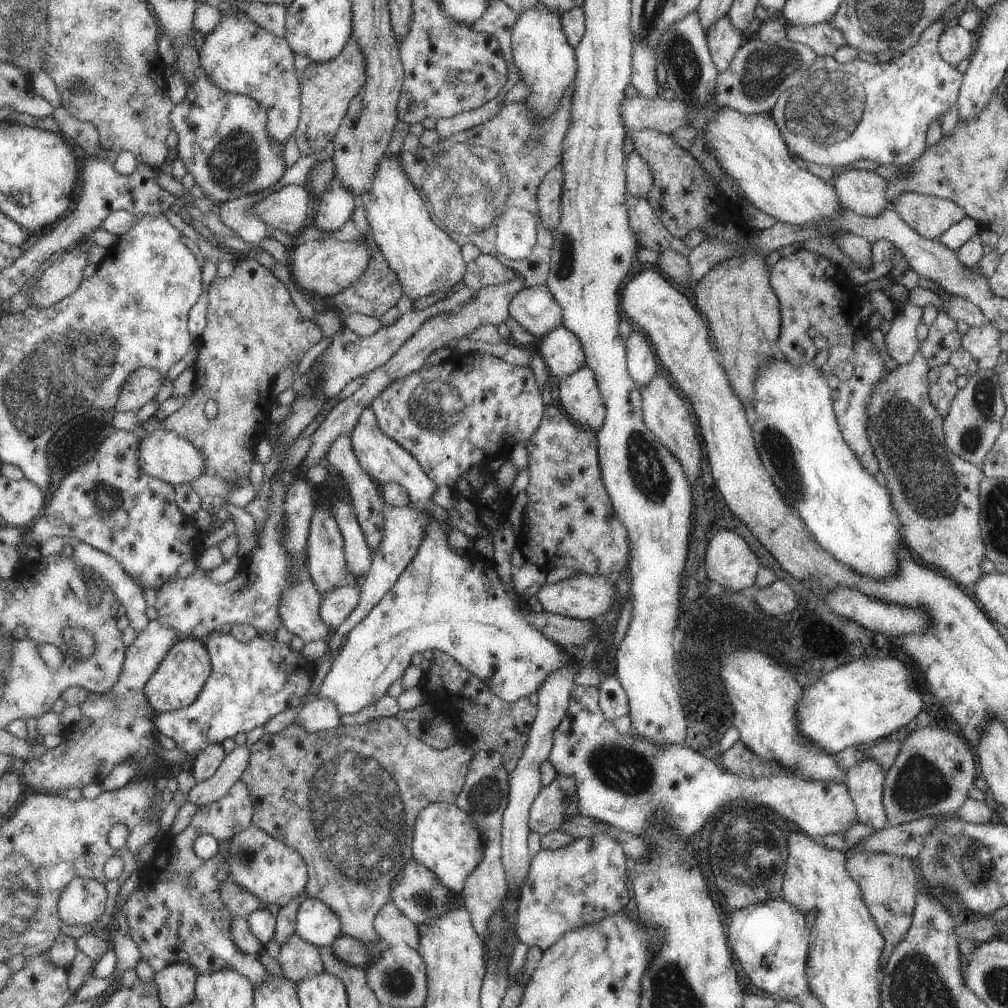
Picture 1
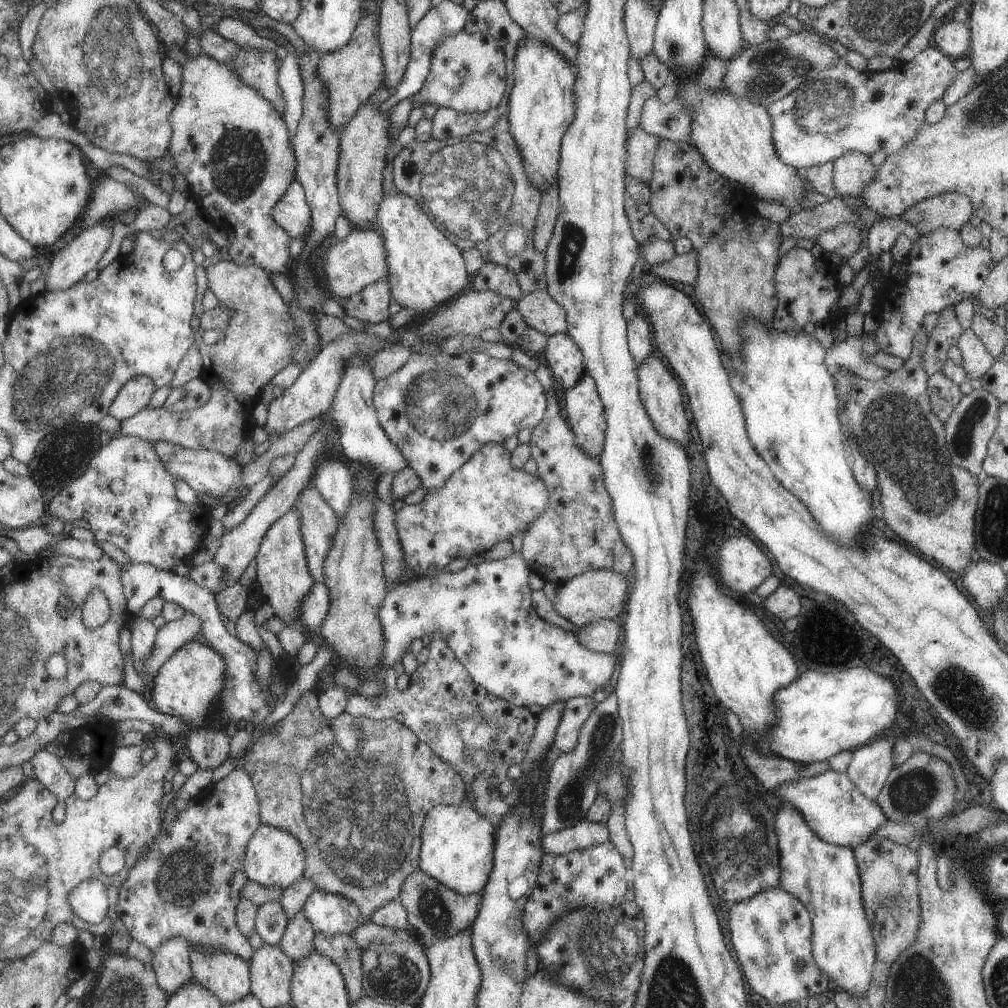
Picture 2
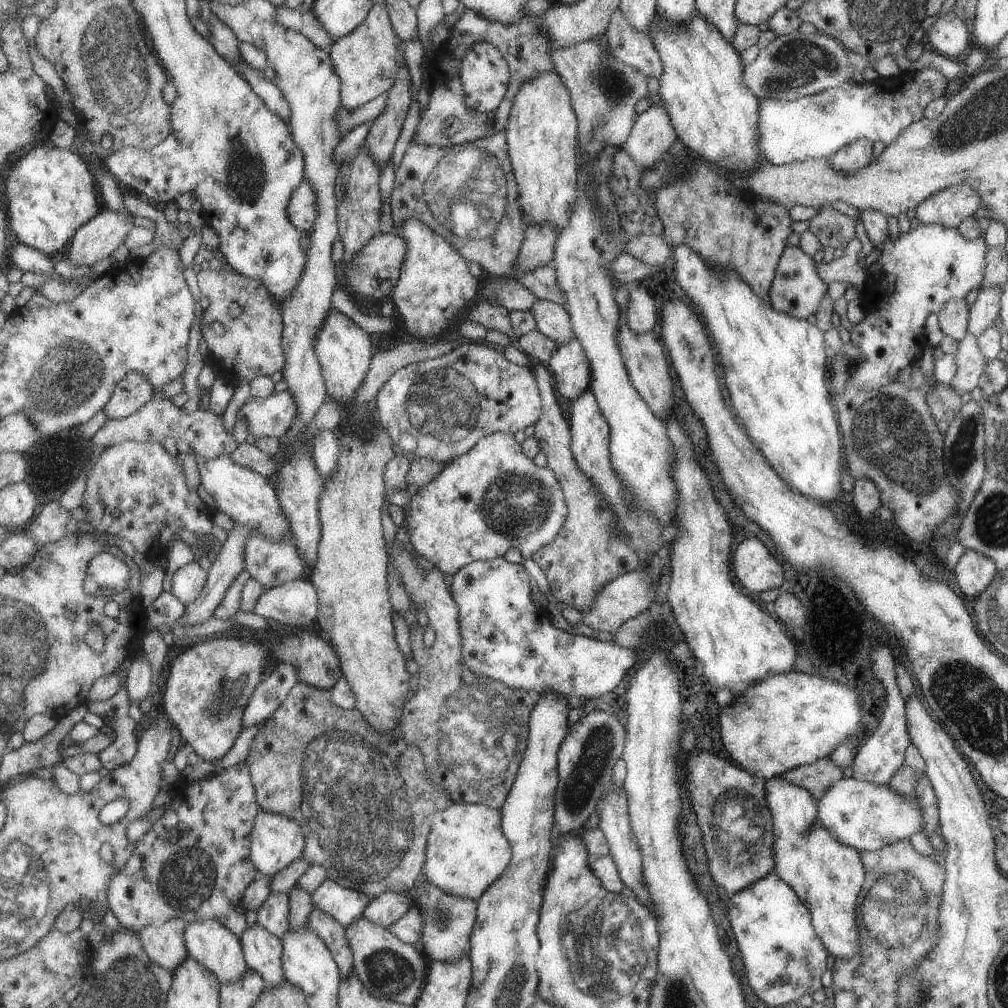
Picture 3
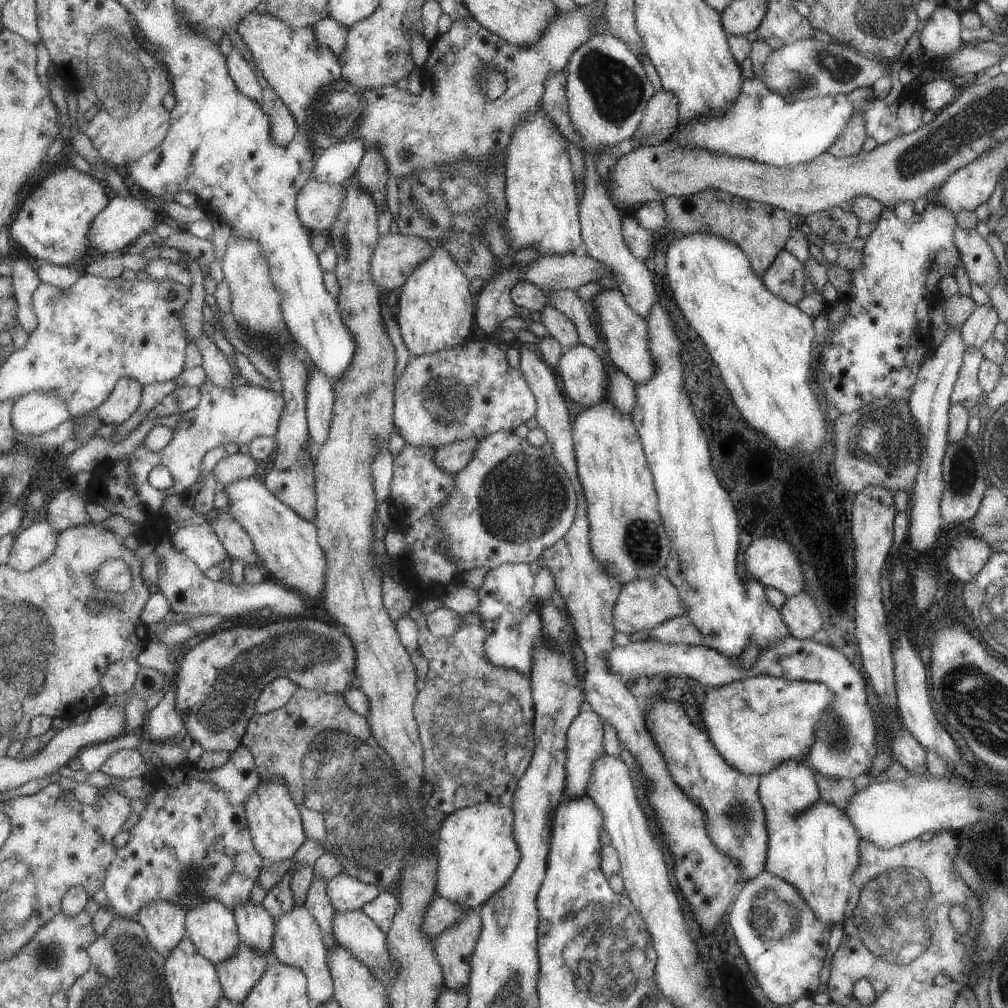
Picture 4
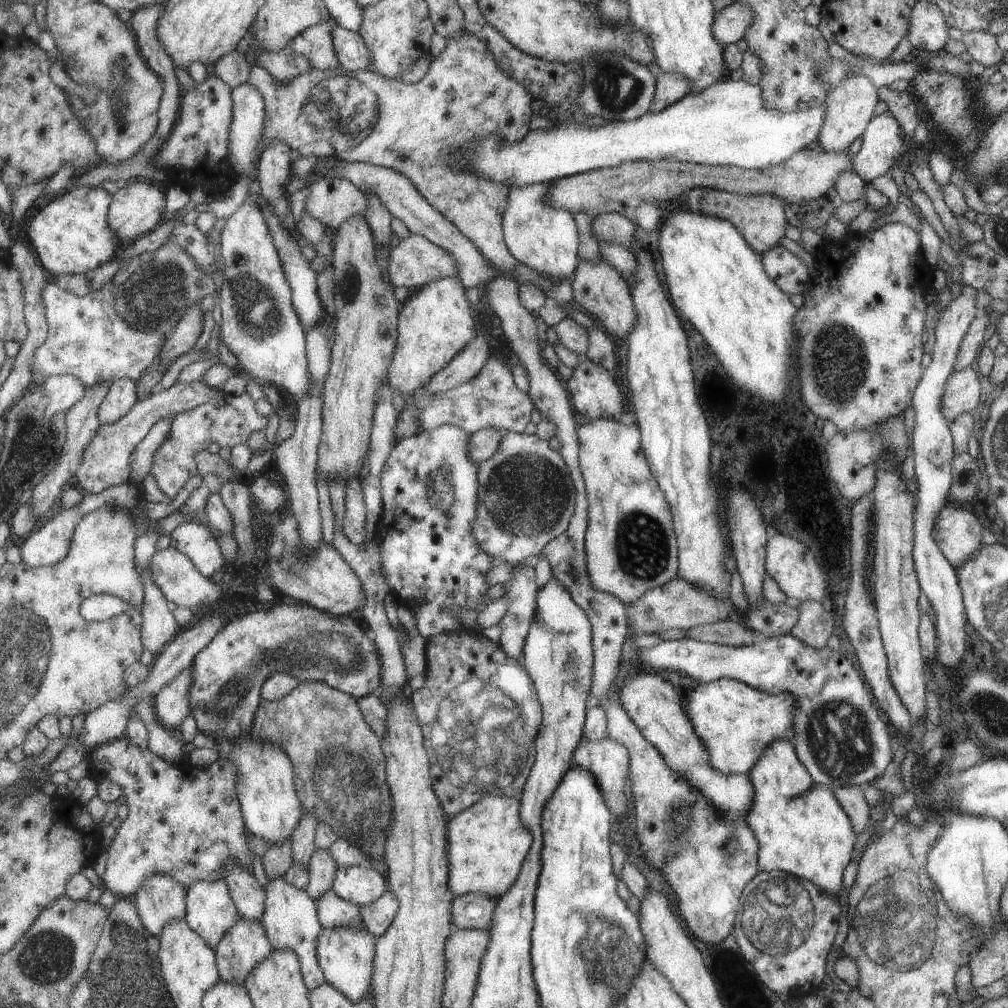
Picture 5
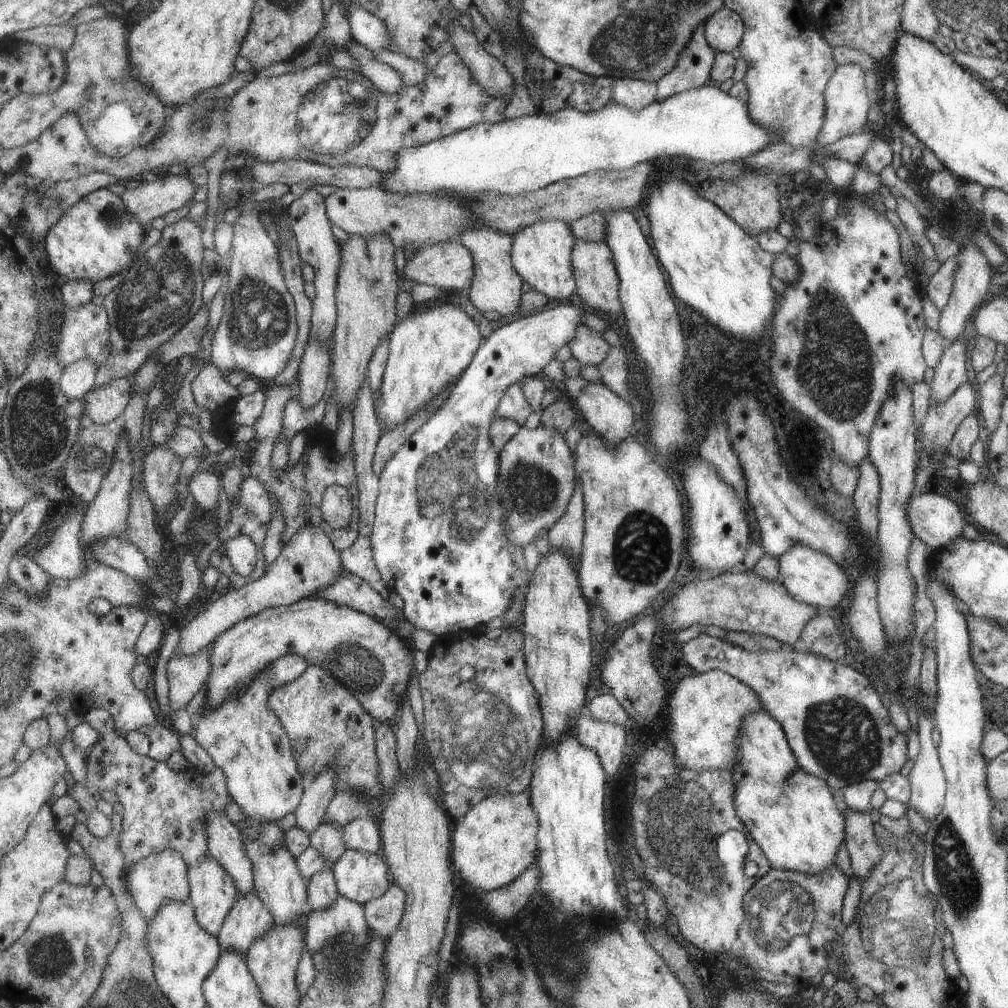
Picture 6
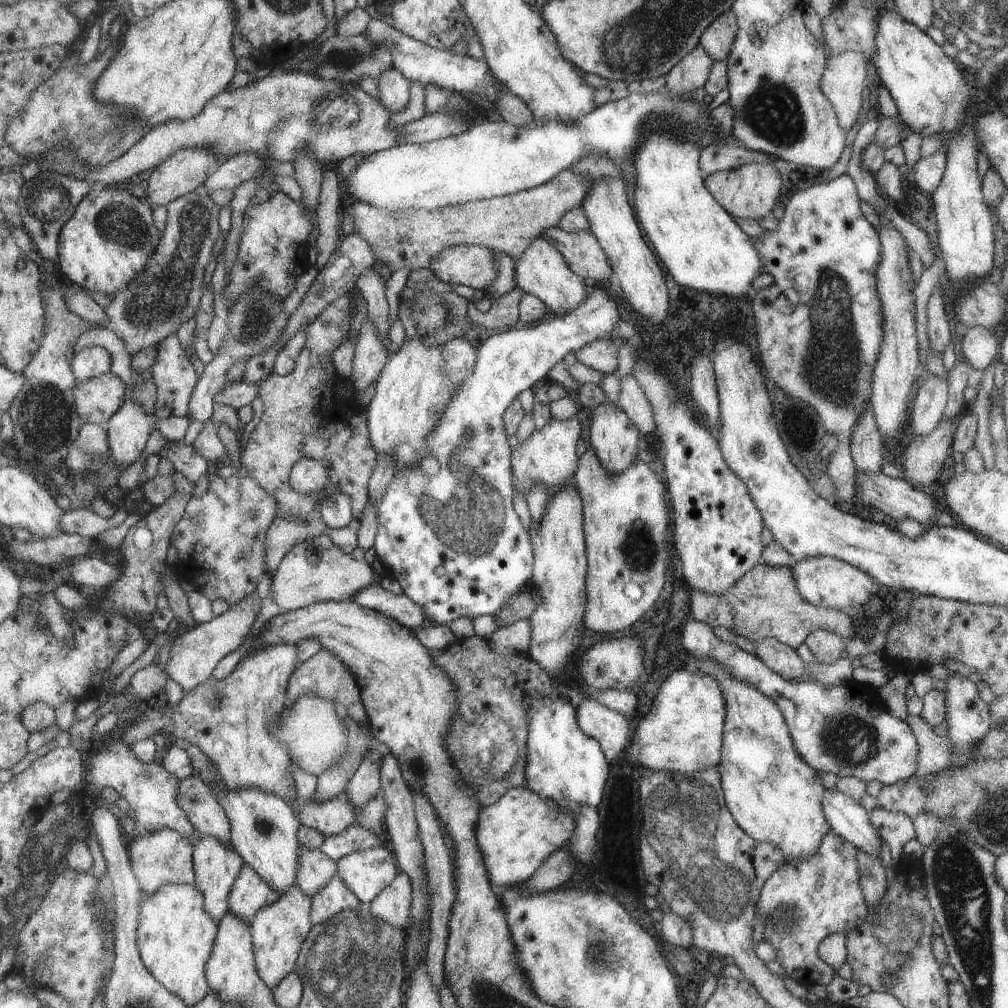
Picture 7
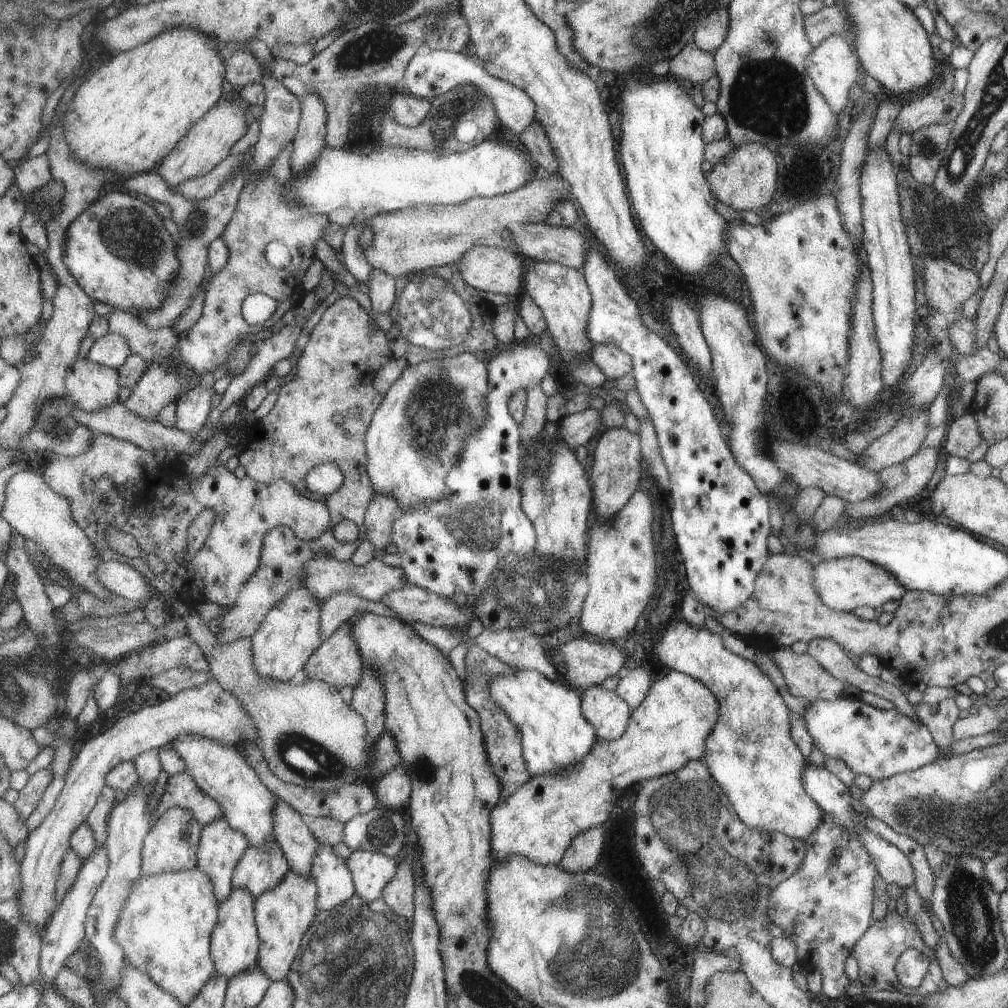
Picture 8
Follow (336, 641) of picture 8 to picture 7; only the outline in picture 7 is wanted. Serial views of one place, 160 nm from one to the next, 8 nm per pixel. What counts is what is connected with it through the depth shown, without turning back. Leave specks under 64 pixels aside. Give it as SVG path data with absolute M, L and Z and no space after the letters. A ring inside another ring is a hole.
M322 648L305 664L296 668L294 676L291 676L290 684L287 686L287 695L285 696L287 708L293 708L293 704L299 702L307 694L321 696L321 698L325 698L333 704L335 702L343 704L347 708L347 717L355 720L359 726L368 726L365 706L362 705L361 694L353 674L350 673L349 669L346 669L346 665L343 664L341 658L333 652L329 652L327 648Z

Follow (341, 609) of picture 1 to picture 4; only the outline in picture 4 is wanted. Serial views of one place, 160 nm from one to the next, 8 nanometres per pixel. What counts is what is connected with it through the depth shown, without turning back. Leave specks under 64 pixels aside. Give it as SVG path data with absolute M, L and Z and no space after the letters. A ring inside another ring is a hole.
M164 536L155 546L155 552L158 554L160 560L160 577L158 585L161 592L171 601L172 610L174 613L185 613L189 615L208 615L219 614L219 616L226 618L245 614L245 612L257 612L261 608L269 608L274 614L280 617L297 617L305 616L305 608L307 605L305 600L307 596L303 595L300 591L285 587L281 583L277 583L273 578L265 578L257 584L249 584L246 580L237 584L230 583L229 581L219 580L213 581L207 578L204 570L192 558L186 554L179 552L174 546L169 536Z

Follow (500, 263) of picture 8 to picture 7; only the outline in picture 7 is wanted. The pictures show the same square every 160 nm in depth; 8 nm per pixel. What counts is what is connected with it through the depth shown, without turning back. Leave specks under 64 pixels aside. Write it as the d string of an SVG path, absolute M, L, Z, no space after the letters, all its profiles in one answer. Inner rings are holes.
M457 245L445 247L442 251L439 251L427 268L443 282L470 286L476 291L481 290L482 292L494 282L497 276L497 265L494 264L494 260L494 252L483 245Z

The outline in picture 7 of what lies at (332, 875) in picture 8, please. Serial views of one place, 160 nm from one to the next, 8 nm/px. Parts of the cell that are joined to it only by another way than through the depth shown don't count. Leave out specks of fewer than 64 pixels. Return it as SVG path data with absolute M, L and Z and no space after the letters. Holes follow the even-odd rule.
M335 876L327 888L323 888L319 894L312 898L311 920L313 926L324 923L327 919L333 918L346 910L355 910L359 912L363 904L359 902L358 897L347 888L347 884Z

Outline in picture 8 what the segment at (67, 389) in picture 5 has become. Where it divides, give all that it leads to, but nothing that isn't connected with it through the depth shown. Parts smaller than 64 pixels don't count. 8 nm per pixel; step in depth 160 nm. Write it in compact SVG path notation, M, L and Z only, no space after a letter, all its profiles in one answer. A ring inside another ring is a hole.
M109 333L93 341L88 360L113 369L119 369L131 357L129 342L121 334Z

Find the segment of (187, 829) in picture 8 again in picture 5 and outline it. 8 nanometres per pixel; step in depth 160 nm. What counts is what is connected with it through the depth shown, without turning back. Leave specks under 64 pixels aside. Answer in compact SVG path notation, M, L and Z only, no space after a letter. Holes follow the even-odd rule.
M155 874L143 882L133 900L147 930L161 938L167 924L187 918L187 894L188 888L173 876Z

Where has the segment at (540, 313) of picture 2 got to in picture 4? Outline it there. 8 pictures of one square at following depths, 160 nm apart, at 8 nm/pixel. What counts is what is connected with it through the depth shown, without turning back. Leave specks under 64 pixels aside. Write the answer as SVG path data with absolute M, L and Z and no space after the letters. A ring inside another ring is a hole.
M549 305L543 307L540 313L540 322L545 327L545 330L551 335L551 338L555 339L561 346L566 346L570 349L579 344L575 325L567 315L564 315Z

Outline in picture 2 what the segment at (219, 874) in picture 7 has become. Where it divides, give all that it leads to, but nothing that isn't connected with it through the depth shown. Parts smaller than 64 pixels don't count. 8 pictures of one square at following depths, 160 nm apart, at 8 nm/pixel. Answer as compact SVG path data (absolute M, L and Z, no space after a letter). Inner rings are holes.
M190 945L192 968L194 970L194 980L201 983L205 988L214 992L221 1000L223 1005L237 1003L238 1000L245 999L252 992L252 976L250 971L250 962L241 958L240 956L231 954L231 952L216 952L213 954L211 951L204 951L199 948L196 949L195 945Z

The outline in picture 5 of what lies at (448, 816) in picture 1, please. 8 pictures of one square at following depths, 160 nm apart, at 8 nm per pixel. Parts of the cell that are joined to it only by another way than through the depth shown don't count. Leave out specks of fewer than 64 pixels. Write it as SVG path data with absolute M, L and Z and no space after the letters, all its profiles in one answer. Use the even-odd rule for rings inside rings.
M487 797L449 818L449 888L455 897L477 892L498 898L518 879L518 873L533 843L531 834L518 816L520 807L521 802L517 798Z

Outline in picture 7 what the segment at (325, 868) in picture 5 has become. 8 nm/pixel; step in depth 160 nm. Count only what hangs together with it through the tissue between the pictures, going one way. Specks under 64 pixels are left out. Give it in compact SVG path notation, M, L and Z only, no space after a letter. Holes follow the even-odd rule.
M341 796L321 804L305 801L300 806L298 819L301 825L315 828L326 838L331 838L347 832L347 827L354 822L355 814L345 797Z

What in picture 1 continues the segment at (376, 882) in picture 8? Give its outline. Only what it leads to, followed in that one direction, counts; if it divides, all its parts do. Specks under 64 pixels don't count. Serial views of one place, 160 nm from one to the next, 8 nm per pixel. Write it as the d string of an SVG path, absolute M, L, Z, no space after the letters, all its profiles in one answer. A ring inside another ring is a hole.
M307 897L298 912L296 932L318 947L332 946L343 935L341 917L322 900Z

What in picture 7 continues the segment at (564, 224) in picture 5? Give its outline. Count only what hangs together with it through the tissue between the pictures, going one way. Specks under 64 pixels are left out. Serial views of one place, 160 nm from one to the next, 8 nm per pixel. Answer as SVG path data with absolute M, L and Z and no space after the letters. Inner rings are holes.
M537 236L530 242L516 259L514 259L515 284L524 292L536 296L546 306L547 311L555 315L570 313L585 300L583 278L575 273L557 250L554 241L549 237Z

